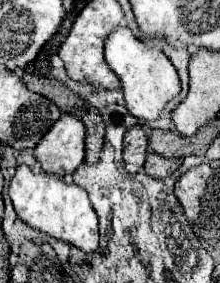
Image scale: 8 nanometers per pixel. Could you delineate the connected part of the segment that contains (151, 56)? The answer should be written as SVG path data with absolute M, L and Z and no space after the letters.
M120 27L106 39L106 63L118 75L124 91L124 101L128 111L146 121L156 121L168 101L172 101L180 91L180 79L170 63L170 59L152 47L148 41L140 41L132 35L128 27Z

